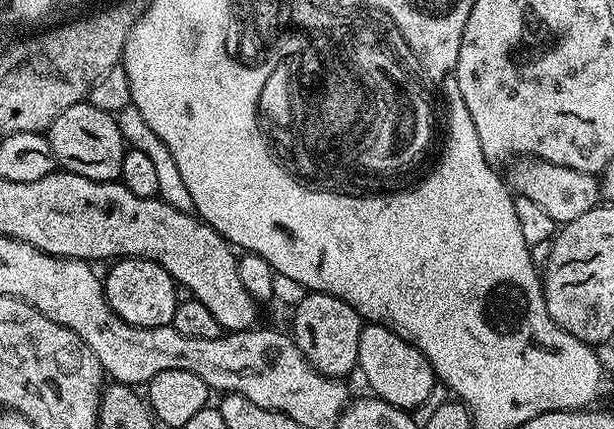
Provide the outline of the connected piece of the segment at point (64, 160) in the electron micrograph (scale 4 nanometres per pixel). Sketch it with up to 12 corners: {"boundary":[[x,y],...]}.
{"boundary":[[82,100],[46,136],[61,170],[119,178],[126,142],[113,114]]}

